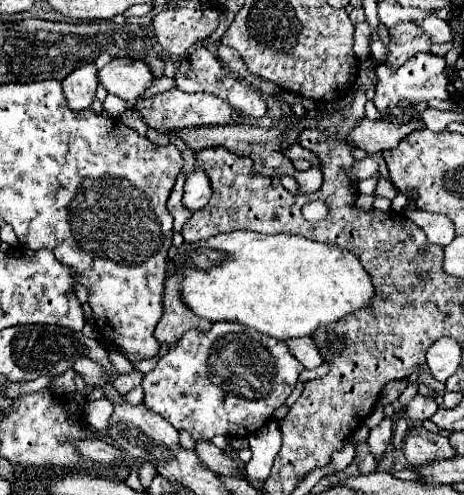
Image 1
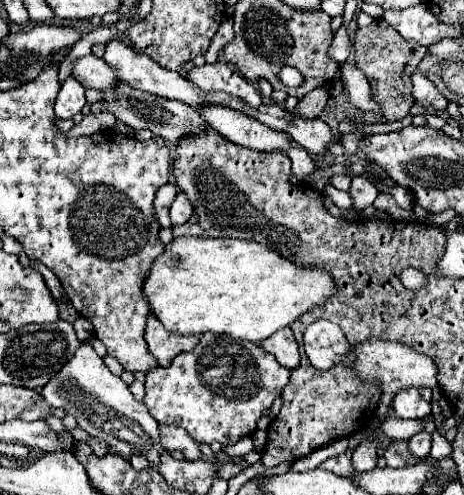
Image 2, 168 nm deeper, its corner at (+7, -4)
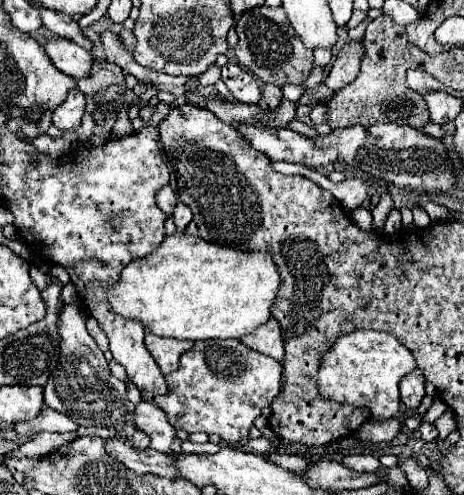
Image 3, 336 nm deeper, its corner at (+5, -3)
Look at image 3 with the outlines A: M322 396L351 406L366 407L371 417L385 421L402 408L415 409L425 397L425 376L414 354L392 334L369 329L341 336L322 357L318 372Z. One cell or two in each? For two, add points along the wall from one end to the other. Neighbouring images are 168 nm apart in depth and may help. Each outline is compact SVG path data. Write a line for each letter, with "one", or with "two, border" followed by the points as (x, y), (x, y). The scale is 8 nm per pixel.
A: two, border (418, 369), (416, 368), (407, 374), (399, 382), (399, 398), (402, 407)

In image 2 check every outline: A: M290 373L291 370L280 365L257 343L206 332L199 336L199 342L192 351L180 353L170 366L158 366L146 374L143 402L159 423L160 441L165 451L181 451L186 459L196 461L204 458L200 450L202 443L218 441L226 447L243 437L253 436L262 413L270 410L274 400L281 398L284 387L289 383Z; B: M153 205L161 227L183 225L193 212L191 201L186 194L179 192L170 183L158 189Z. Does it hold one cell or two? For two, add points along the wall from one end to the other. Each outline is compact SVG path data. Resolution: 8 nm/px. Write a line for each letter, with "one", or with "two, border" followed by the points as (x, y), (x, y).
A: two, border (159, 424), (179, 425), (201, 443)
B: two, border (178, 191), (169, 206), (169, 221), (172, 225)

